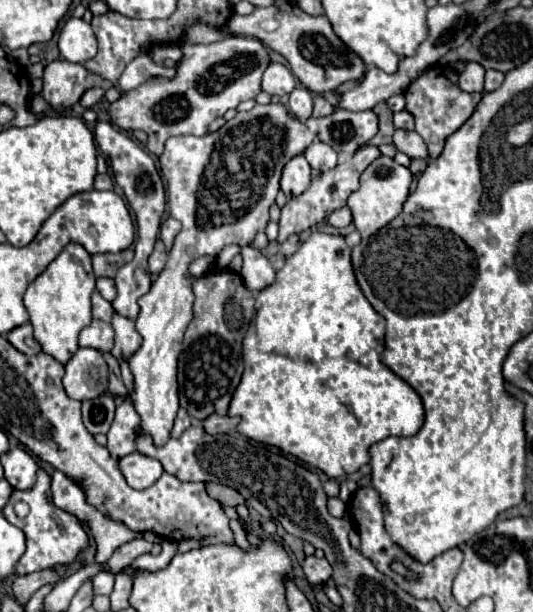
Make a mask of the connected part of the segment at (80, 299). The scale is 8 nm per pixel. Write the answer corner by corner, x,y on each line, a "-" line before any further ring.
69,243
47,265
47,269
29,283
23,295
23,303
35,331
35,339
41,343
45,353
55,357
63,365
79,349
77,345
79,331
91,323
91,293
93,291
95,291
95,275
91,269
91,255
85,251
83,245

